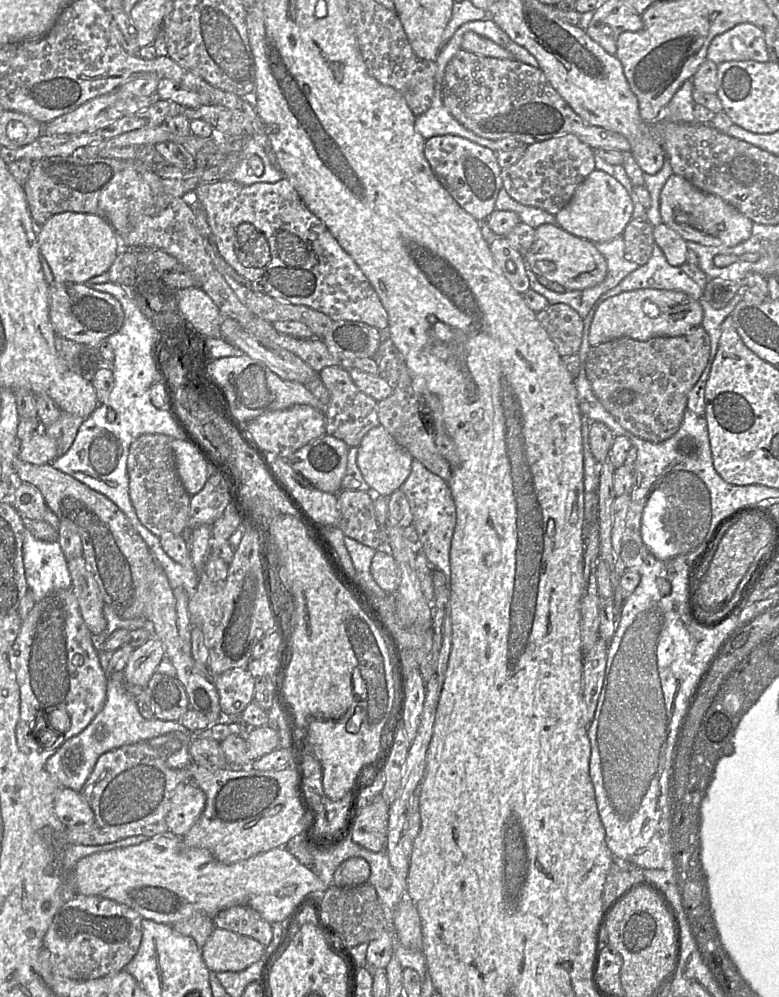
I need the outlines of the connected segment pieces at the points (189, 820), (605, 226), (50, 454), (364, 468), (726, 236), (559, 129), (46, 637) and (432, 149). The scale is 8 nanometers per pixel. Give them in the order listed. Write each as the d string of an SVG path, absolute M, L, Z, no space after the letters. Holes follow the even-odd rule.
M192 781L178 785L166 817L168 834L181 838L186 835L202 814L205 804L205 793Z
M595 169L577 187L569 203L555 215L555 219L566 232L596 244L610 241L623 234L626 226L632 220L633 210L634 205L626 188L613 176Z
M41 428L30 438L20 440L19 457L33 465L51 464L57 458L57 446Z
M382 425L371 429L358 447L357 464L374 496L390 497L400 490L411 472L412 462L409 452L401 447Z
M672 174L660 194L662 223L677 232L684 240L705 246L734 247L752 234L753 222L720 197L696 188L685 178Z
M460 49L445 68L441 97L450 114L465 128L482 138L495 141L514 138L522 145L530 145L572 134L593 150L616 149L630 153L630 143L622 134L586 123L555 90L540 68L517 60L482 56Z
M72 588L51 591L47 596L35 603L27 617L22 621L20 632L14 644L12 645L10 651L8 652L8 660L10 663L10 668L14 672L16 681L20 688L21 708L20 719L16 726L17 744L21 752L23 752L27 756L28 760L33 764L35 768L44 769L47 760L53 754L56 753L56 751L63 743L65 743L72 737L78 735L88 727L88 725L92 722L94 717L102 710L106 701L108 687L107 675L105 674L100 665L99 652L95 648L95 645L93 643L93 635L91 635L91 632L89 631L88 627L86 626L82 618L79 604ZM55 710L64 710L70 717L71 725L69 730L65 733L60 732L59 730L57 730L49 724L48 715Z
M442 135L425 141L424 154L439 182L473 218L484 221L496 210L495 202L502 188L496 152L460 136Z

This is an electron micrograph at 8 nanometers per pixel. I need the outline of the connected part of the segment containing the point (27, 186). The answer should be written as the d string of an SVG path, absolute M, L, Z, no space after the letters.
M54 156L33 162L27 181L23 184L30 215L35 225L42 226L52 216L63 212L100 214L99 196L111 180L124 169L152 171L138 159L79 158Z

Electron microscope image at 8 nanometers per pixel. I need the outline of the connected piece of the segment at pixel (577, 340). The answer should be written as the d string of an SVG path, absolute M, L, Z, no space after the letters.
M553 304L537 313L537 319L555 344L559 355L577 354L582 344L583 318L567 304Z

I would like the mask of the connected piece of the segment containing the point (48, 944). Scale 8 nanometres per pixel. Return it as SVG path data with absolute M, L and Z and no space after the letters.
M76 894L55 913L43 938L53 974L76 981L101 978L123 970L142 940L141 915L99 896Z

